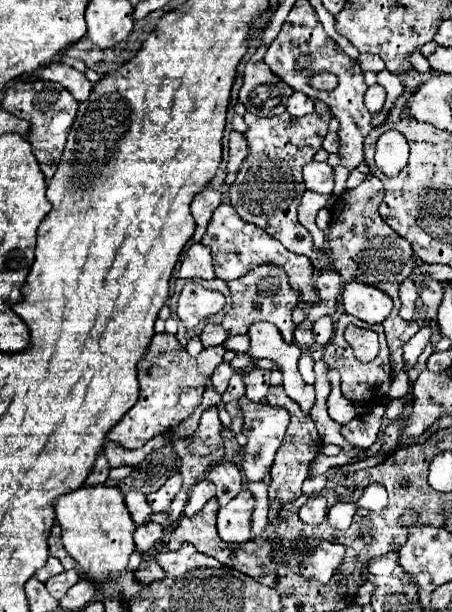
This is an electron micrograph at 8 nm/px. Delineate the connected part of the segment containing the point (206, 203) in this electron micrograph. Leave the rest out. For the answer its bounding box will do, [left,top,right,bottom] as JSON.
[192,187,222,243]

